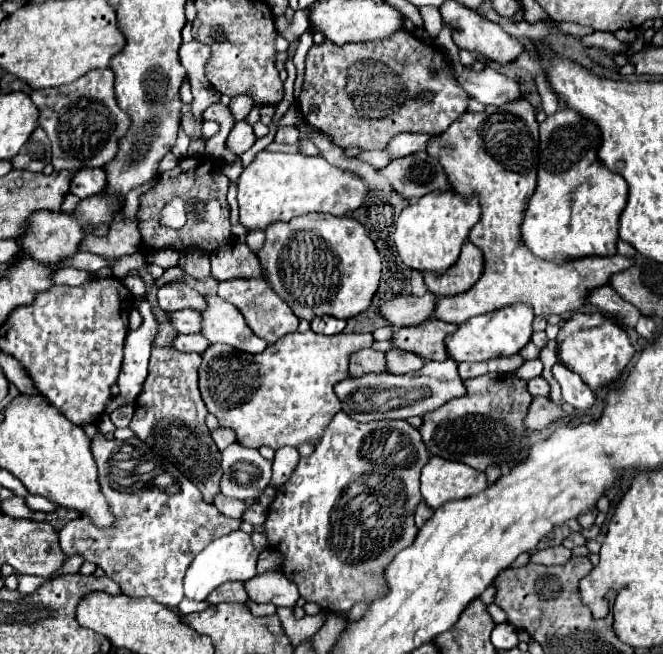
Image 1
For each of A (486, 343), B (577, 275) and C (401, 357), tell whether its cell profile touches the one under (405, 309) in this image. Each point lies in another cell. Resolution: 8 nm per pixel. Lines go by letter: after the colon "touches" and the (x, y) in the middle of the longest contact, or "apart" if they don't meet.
A: apart
B: touches (436, 306)
C: apart

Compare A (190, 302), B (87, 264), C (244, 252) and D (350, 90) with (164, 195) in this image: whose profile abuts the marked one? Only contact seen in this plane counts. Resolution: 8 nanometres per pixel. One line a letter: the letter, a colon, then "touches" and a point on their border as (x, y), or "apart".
A: apart
B: apart
C: touches (222, 247)
D: apart

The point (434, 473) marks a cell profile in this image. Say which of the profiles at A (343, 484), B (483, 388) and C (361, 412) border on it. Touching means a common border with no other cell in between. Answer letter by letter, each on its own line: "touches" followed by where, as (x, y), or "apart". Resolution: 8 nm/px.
A: touches (419, 478)
B: touches (458, 462)
C: apart

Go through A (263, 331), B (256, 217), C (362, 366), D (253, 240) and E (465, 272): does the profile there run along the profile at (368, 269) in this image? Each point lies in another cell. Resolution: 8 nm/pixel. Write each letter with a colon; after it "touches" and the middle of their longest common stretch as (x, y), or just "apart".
A: touches (281, 298)
B: touches (305, 214)
C: apart
D: touches (264, 241)
E: apart

